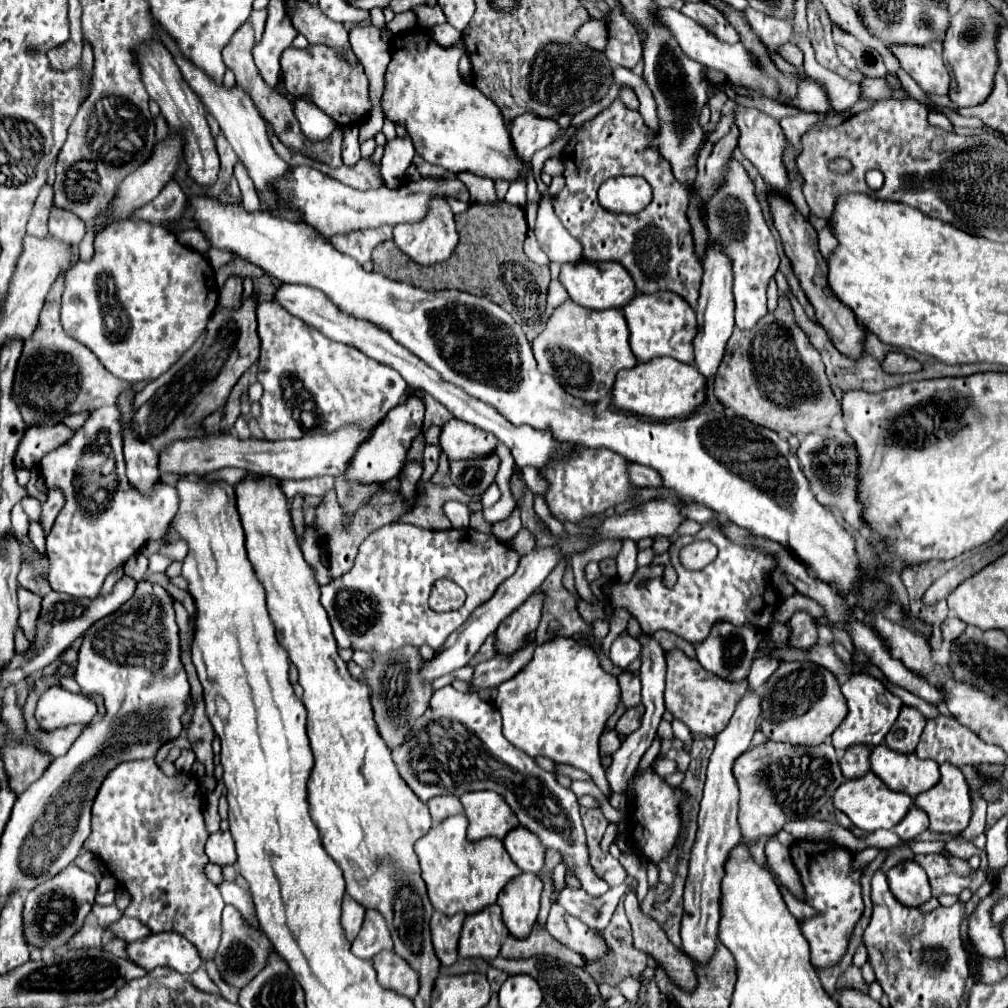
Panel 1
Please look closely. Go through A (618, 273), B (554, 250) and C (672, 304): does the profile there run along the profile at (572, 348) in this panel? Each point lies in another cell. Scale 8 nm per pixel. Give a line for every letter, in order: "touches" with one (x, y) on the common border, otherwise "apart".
A: touches (593, 309)
B: apart
C: touches (628, 336)

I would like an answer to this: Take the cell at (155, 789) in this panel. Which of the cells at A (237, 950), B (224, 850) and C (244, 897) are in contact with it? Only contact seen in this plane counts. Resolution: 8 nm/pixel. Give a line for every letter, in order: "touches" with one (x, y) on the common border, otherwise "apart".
A: touches (220, 932)
B: touches (205, 850)
C: touches (221, 894)

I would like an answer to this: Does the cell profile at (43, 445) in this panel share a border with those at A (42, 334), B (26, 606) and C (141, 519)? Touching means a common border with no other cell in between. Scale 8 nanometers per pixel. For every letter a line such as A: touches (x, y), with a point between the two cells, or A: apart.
A: touches (44, 425)
B: apart
C: touches (54, 449)

